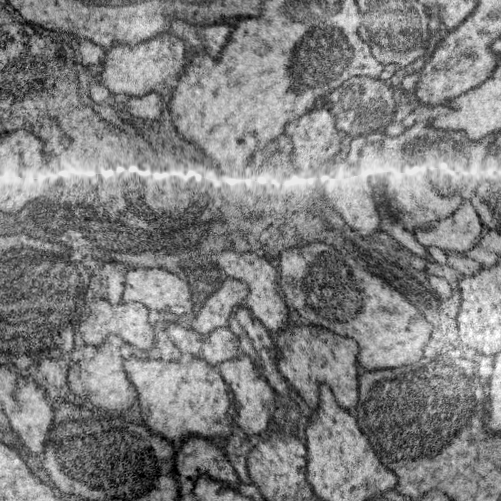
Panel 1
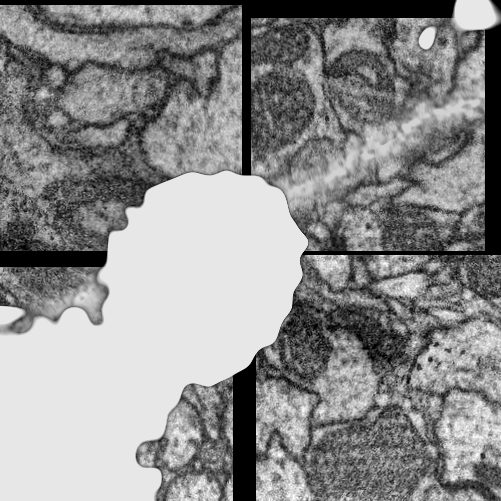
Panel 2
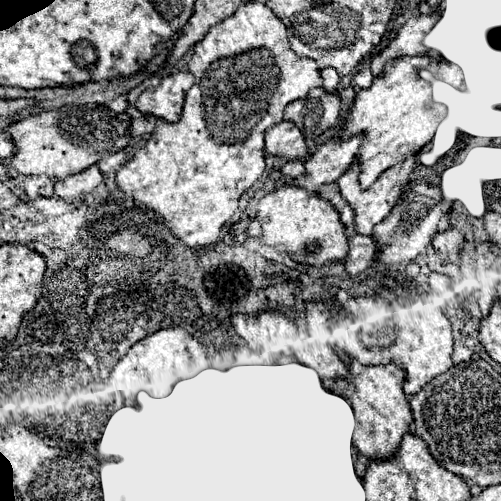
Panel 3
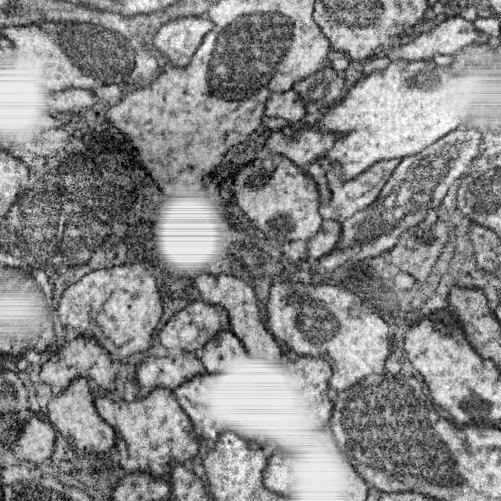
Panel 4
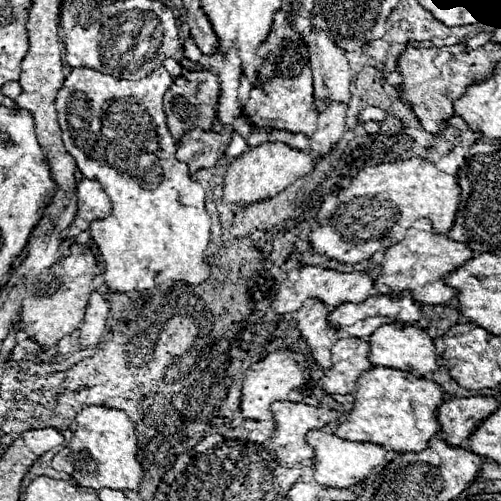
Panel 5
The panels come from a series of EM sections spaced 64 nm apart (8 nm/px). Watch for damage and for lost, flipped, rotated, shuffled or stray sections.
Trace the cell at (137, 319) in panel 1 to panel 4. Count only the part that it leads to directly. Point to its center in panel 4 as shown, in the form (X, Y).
(85, 357)

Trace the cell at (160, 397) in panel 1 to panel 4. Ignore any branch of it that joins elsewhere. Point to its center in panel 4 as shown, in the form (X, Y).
(155, 430)

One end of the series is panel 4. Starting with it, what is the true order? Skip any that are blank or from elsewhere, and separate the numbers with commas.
4, 3, 5, 2, 1

